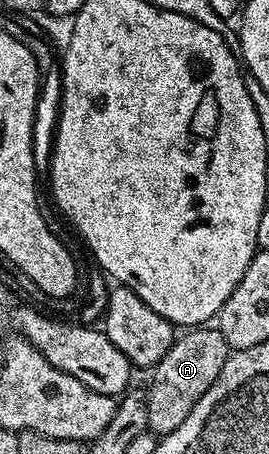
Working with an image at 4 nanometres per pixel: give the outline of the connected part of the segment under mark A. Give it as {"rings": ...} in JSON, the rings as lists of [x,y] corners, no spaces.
{"rings":[[[194,326],[177,337],[174,345],[164,354],[159,364],[152,369],[154,377],[150,380],[150,388],[145,389],[148,410],[147,429],[161,438],[172,434],[176,426],[184,423],[184,418],[192,414],[192,406],[208,394],[208,386],[220,378],[220,370],[224,370],[224,362],[228,362],[232,349],[224,338],[224,334],[214,326]]]}

